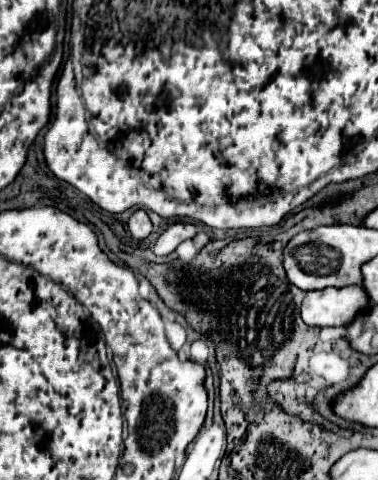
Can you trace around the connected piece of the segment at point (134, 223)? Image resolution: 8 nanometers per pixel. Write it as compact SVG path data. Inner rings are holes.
M135 210L131 214L131 218L127 220L127 226L129 226L129 232L135 240L143 240L151 232L151 220L149 220L145 210Z

